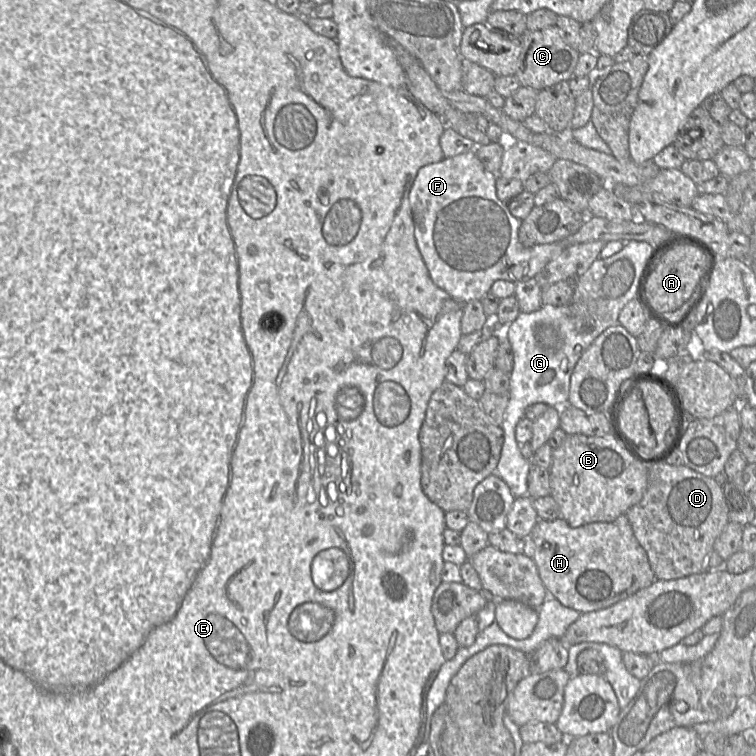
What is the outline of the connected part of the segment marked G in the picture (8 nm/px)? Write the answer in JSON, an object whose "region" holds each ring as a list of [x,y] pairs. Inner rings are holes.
{"region":[[[625,242],[624,247],[618,253],[605,259],[598,257],[591,264],[589,269],[580,276],[572,300],[567,305],[542,305],[534,312],[520,312],[518,317],[503,329],[502,334],[509,340],[513,349],[514,363],[510,372],[509,402],[501,426],[504,432],[504,443],[500,460],[493,474],[496,474],[508,485],[515,498],[527,495],[527,477],[531,468],[530,461],[521,454],[519,443],[515,438],[517,423],[524,417],[526,408],[532,404],[544,403],[556,409],[562,409],[569,405],[570,379],[576,363],[583,352],[604,330],[614,325],[620,325],[618,316],[623,307],[634,299],[640,273],[651,250],[652,246],[647,242]]]}

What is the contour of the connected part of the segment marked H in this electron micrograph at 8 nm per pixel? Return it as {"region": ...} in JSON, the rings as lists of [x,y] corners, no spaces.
{"region":[[[626,514],[613,522],[593,522],[579,527],[569,526],[562,518],[538,519],[526,540],[528,554],[549,595],[579,613],[608,608],[656,580]]]}

